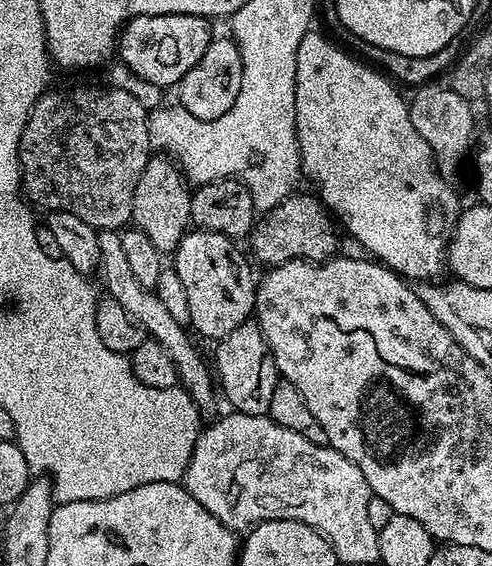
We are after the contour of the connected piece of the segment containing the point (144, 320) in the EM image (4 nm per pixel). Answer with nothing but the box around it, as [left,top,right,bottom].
[97,231,213,408]

